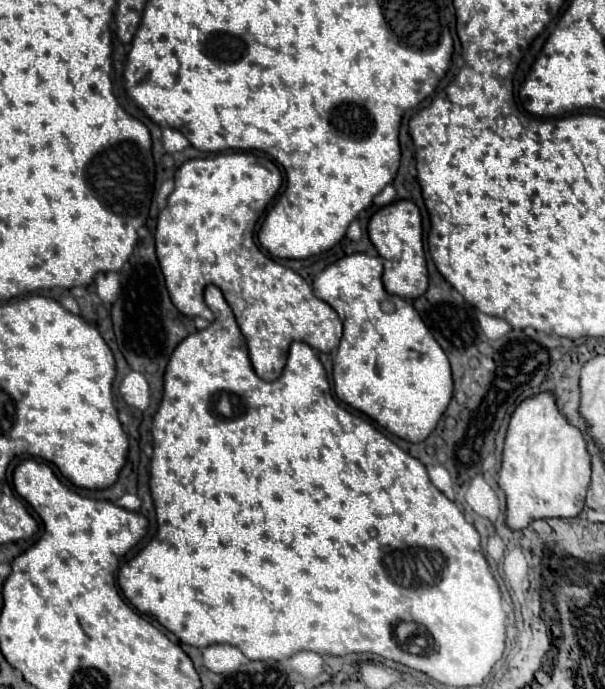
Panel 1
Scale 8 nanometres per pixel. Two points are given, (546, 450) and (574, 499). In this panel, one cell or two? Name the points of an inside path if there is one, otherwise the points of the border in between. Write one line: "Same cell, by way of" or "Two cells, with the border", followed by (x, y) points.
Same cell, by way of (551, 478)

